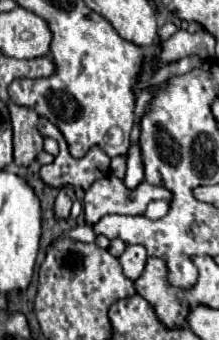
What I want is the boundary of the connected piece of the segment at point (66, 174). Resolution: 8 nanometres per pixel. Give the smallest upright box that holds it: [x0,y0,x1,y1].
[39,117,109,189]

